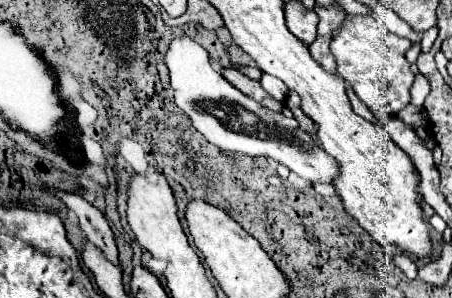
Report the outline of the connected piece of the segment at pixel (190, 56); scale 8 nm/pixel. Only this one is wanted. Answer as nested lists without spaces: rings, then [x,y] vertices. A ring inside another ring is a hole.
[[[179,36],[171,42],[165,62],[171,72],[171,88],[175,92],[175,104],[191,118],[193,126],[217,148],[227,152],[243,152],[249,156],[275,158],[291,172],[309,180],[311,184],[333,184],[339,176],[339,164],[319,144],[299,128],[295,118],[271,112],[231,86],[209,62],[207,50],[187,36]],[[249,114],[249,116],[245,116]],[[263,124],[263,134],[259,126]]]

